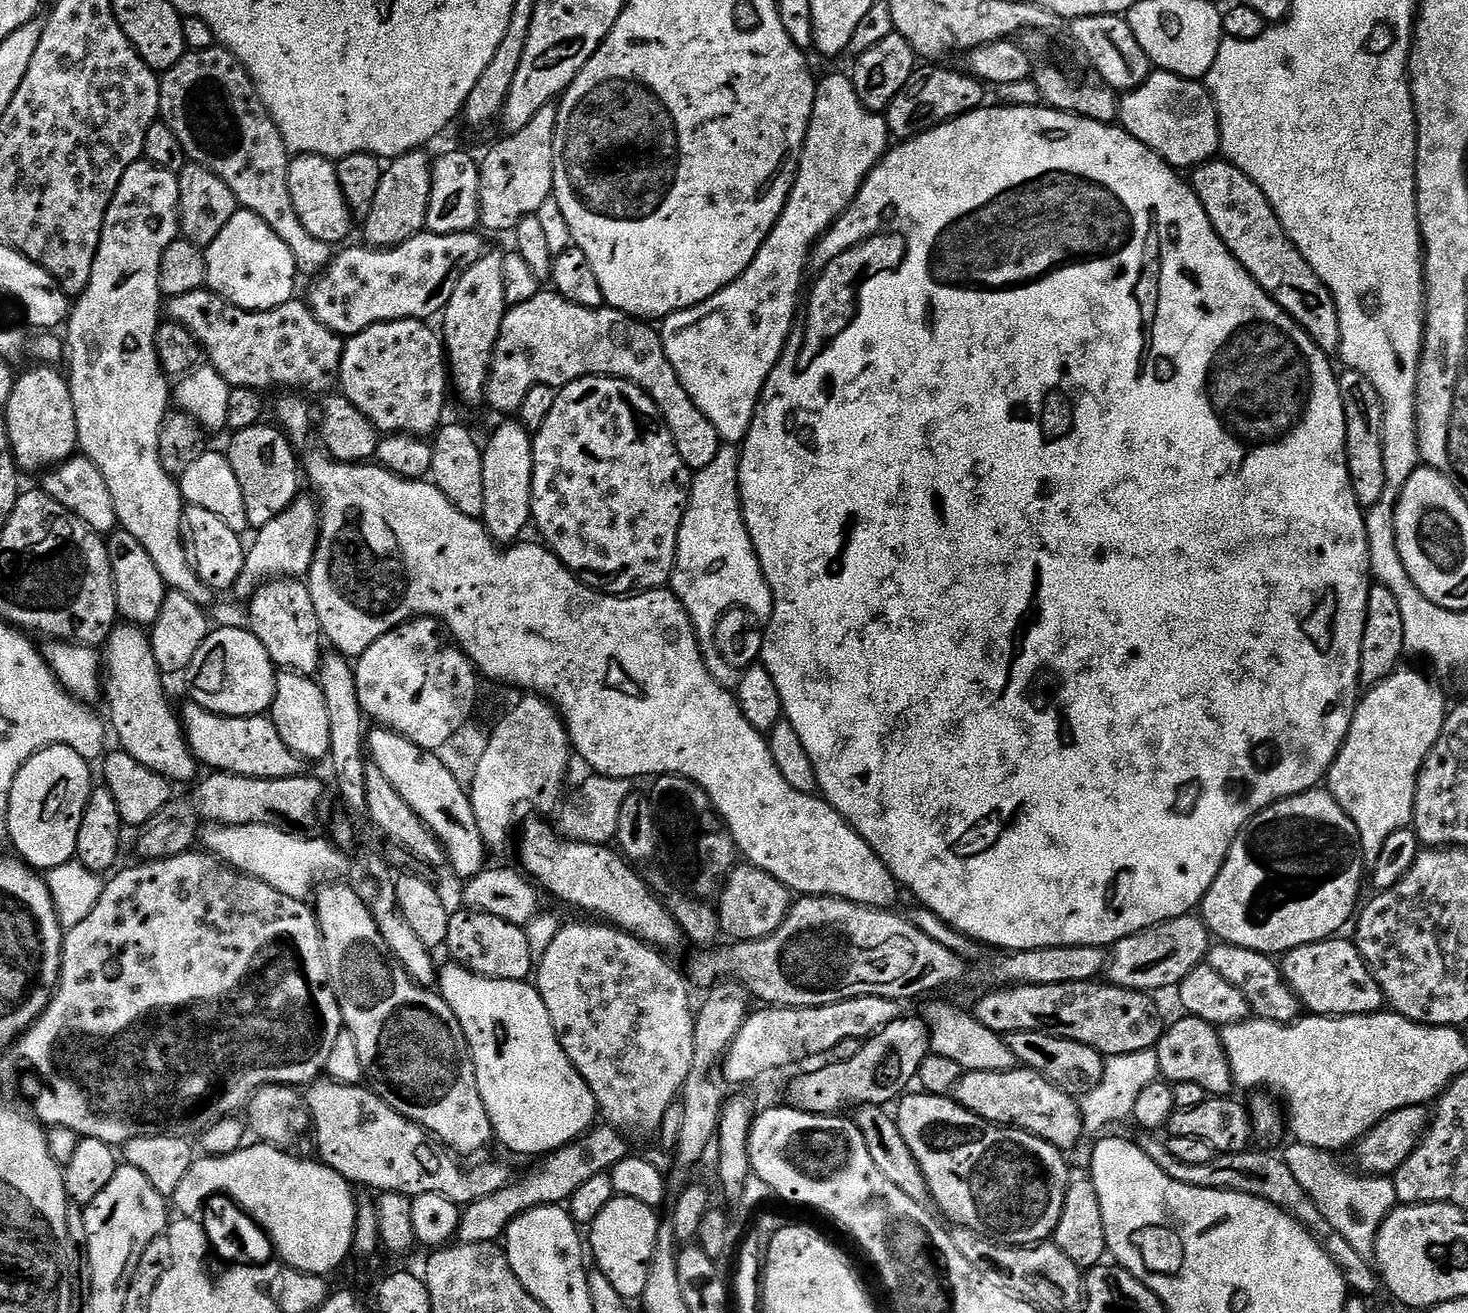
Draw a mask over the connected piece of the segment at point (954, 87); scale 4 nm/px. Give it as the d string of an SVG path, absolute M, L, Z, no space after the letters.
M944 66L917 67L910 82L906 82L894 102L890 102L886 113L888 131L897 141L913 140L915 136L921 136L947 120L957 120L959 116L976 111L985 103L985 85L975 76L964 70L955 72L952 68L940 67Z

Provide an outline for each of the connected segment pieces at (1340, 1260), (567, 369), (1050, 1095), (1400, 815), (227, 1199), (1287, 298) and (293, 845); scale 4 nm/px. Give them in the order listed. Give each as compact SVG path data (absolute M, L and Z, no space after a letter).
M1144 1134L1141 1137L1139 1137L1138 1143L1142 1151L1163 1172L1170 1174L1170 1178L1174 1178L1186 1186L1221 1188L1227 1192L1250 1194L1254 1198L1262 1198L1266 1202L1278 1206L1284 1212L1290 1213L1302 1227L1307 1228L1320 1241L1320 1245L1331 1254L1336 1265L1342 1270L1344 1280L1353 1293L1381 1291L1382 1281L1374 1271L1369 1257L1358 1254L1358 1250L1354 1250L1354 1246L1350 1246L1350 1242L1346 1242L1346 1238L1342 1238L1342 1234L1338 1234L1338 1230L1334 1230L1334 1226L1330 1226L1330 1222L1326 1222L1322 1210L1318 1210L1318 1206L1312 1201L1310 1194L1306 1194L1302 1182L1298 1178L1294 1178L1292 1165L1287 1159L1284 1161L1282 1157L1275 1156L1272 1152L1245 1150L1218 1154L1210 1162L1202 1162L1198 1166L1193 1166L1191 1162L1181 1162L1178 1158L1174 1158L1174 1154L1170 1154L1167 1143L1163 1139L1156 1140L1160 1138L1152 1134Z
M542 290L537 296L530 298L530 302L511 305L505 311L492 355L492 370L488 374L487 407L492 407L496 412L516 414L519 413L526 394L534 386L545 384L559 390L565 384L584 376L613 376L616 380L629 380L638 385L658 406L660 417L664 419L674 438L678 454L690 470L710 466L710 462L718 458L718 450L722 446L718 430L714 430L710 418L706 418L706 414L702 414L702 410L694 406L690 394L686 394L678 374L674 374L674 366L670 366L670 358L666 358L660 333L651 323L628 316L616 308L578 306L559 296L555 290Z
M1017 1066L1011 1068L1009 1072L965 1072L964 1077L958 1082L954 1099L963 1108L987 1120L990 1124L1021 1128L1023 1132L1034 1134L1061 1150L1069 1150L1068 1148L1074 1147L1086 1136L1084 1115L1080 1112L1077 1097L1071 1092L1062 1091L1058 1085L1051 1084L1045 1076L1033 1072L1027 1066Z
M1407 666L1391 672L1382 683L1371 685L1357 703L1348 736L1328 769L1326 788L1354 822L1365 865L1378 862L1390 834L1412 824L1416 783L1449 711L1443 694L1422 673L1411 672Z
M216 1188L216 1192L211 1192L209 1196L204 1196L201 1204L196 1204L196 1208L192 1208L192 1218L200 1218L204 1235L204 1251L203 1268L211 1281L219 1282L221 1277L228 1276L231 1272L240 1272L241 1269L247 1269L251 1272L268 1271L268 1268L276 1268L276 1277L278 1278L284 1271L292 1268L292 1260L286 1260L284 1252L280 1252L280 1244L276 1244L276 1236L270 1235L268 1224L264 1224L264 1220L260 1220L260 1216L256 1216L256 1212L252 1212L252 1208L248 1208L248 1204L244 1204L244 1200L240 1200L240 1196L229 1194L228 1188Z
M1213 158L1191 173L1190 183L1196 197L1210 218L1210 226L1222 238L1234 258L1251 274L1258 286L1287 316L1291 316L1311 340L1326 353L1332 354L1340 346L1338 310L1330 290L1314 274L1300 251L1290 242L1286 230L1278 222L1266 194L1223 158Z
M234 824L221 827L219 832L211 848L219 859L295 900L307 901L317 887L316 879L323 872L344 872L348 868L348 860L344 857L347 855L339 847L328 845L324 838L296 836L270 824Z

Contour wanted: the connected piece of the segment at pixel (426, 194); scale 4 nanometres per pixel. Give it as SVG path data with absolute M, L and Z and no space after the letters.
M424 150L407 152L395 157L389 163L392 165L384 168L382 178L378 182L378 194L374 194L374 206L370 206L370 214L362 220L363 243L367 247L377 250L396 248L427 229L434 160L426 153Z

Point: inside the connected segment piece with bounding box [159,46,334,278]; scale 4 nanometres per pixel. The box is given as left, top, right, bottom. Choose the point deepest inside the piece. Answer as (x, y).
(208, 98)

